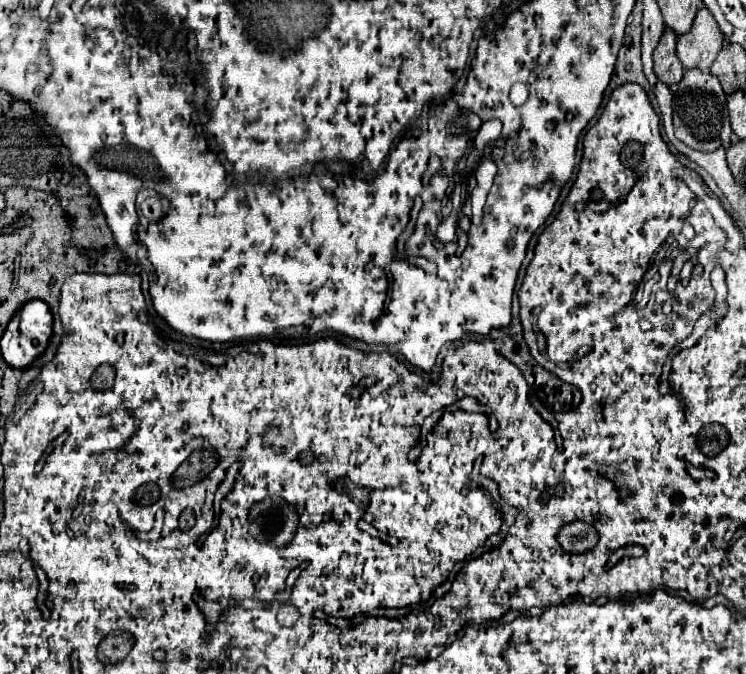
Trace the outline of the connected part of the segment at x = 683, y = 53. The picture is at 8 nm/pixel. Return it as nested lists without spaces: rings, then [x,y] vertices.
[[[703,7],[699,9],[689,33],[677,39],[677,57],[685,69],[709,69],[723,47],[723,33],[719,31],[713,15]]]

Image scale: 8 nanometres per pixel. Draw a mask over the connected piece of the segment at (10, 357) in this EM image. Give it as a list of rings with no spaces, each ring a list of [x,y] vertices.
[[[35,299],[25,303],[11,319],[1,339],[1,353],[9,367],[25,371],[45,353],[53,335],[53,315],[47,303]]]

